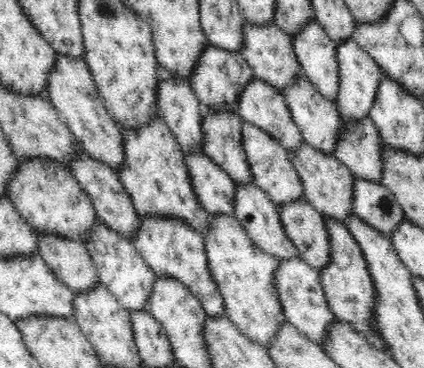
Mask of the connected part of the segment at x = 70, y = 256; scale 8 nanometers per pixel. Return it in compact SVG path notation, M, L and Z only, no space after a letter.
M38 232L38 248L56 277L73 292L84 293L101 283L98 268L83 243Z

